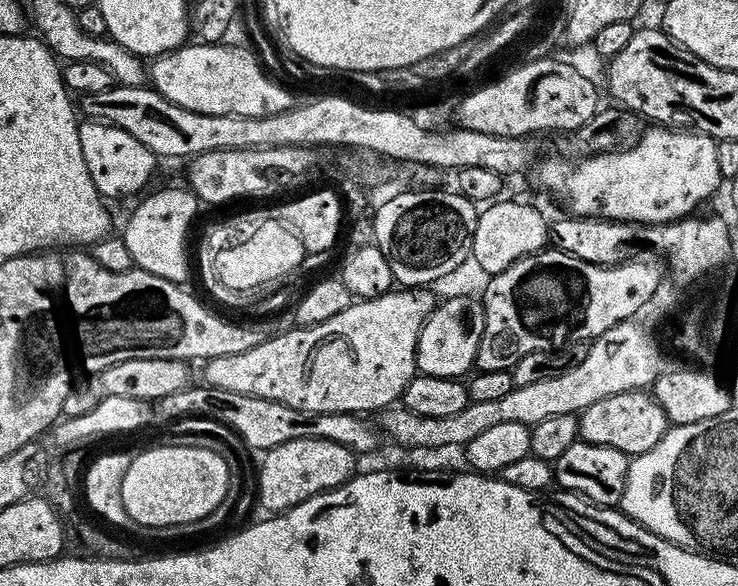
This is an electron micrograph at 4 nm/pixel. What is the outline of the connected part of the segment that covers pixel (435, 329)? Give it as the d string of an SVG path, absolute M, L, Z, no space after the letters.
M468 296L441 299L420 327L416 343L417 373L422 376L445 378L467 377L473 371L483 329L484 306L479 299L471 300Z

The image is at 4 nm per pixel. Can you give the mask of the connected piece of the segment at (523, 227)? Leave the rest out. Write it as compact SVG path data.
M497 199L489 203L477 215L472 231L471 259L476 260L484 274L495 274L506 270L514 262L545 251L550 240L550 224L532 204L519 204L516 200Z

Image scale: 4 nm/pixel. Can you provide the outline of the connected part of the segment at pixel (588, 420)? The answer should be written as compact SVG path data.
M637 390L614 394L610 398L602 398L594 402L585 412L578 416L578 436L588 444L610 446L614 450L622 450L629 458L641 456L650 450L668 432L670 421L659 404L647 391Z

